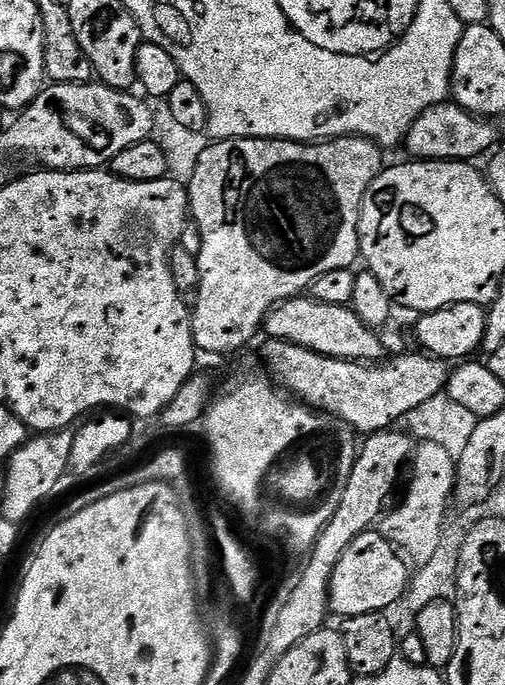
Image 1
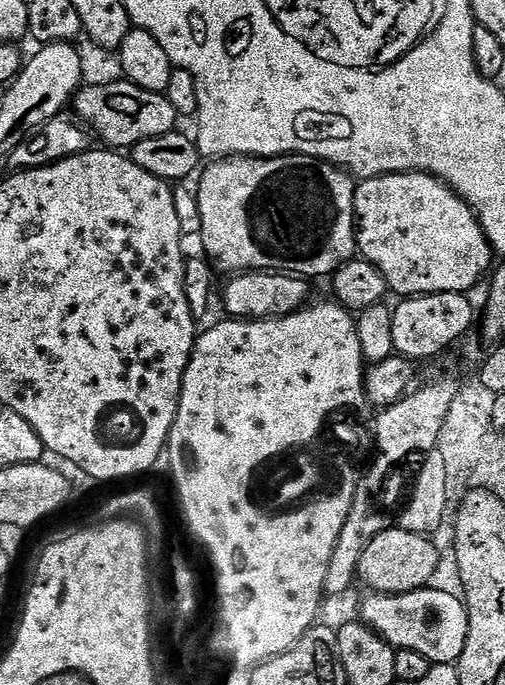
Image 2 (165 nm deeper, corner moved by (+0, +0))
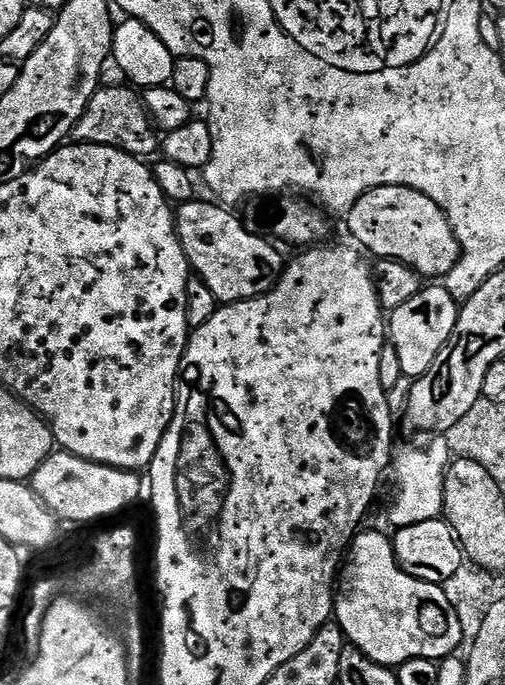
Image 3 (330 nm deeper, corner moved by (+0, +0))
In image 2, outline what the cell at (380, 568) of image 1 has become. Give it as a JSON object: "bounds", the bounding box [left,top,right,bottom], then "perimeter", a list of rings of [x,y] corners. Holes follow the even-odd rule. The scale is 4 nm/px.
{"bounds":[358,526,438,596],"perimeter":[[[390,526],[385,532],[369,540],[362,554],[358,576],[372,587],[369,589],[373,593],[393,596],[429,587],[430,578],[438,567],[438,560],[438,550],[427,535]]]}

